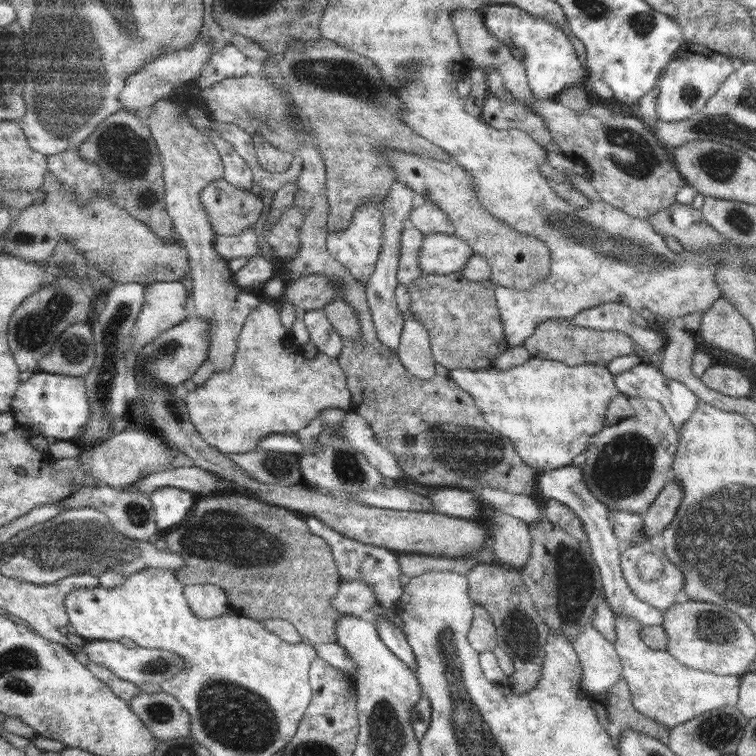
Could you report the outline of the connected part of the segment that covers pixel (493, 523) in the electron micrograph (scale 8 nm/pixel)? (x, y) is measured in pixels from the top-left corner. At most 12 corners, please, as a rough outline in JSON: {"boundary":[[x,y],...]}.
{"boundary":[[487,509],[496,565],[522,570],[530,558],[528,524]]}

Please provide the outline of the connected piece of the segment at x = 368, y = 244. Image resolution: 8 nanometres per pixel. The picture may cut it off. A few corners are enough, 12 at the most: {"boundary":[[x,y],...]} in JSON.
{"boundary":[[385,198],[371,201],[328,253],[366,284],[382,250]]}

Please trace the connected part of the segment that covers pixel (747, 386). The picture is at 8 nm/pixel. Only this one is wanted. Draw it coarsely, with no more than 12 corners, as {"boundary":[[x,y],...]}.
{"boundary":[[714,362],[700,380],[732,398],[750,397],[752,379],[730,362]]}

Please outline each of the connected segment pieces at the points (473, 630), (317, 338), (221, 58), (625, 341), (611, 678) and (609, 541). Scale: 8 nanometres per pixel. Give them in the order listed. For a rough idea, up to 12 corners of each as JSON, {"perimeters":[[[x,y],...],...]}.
{"perimeters":[[[473,605],[468,642],[476,652],[498,645],[491,614]],[[323,309],[303,317],[310,342],[320,353],[337,357],[343,340]],[[228,43],[200,70],[205,89],[225,78],[246,75],[248,59]],[[544,320],[522,346],[532,358],[568,366],[607,365],[638,355],[660,368],[622,332]],[[593,619],[572,648],[582,665],[586,697],[622,678],[615,646]],[[582,466],[542,471],[535,495],[570,507],[584,523],[612,614],[661,625],[663,611],[638,600],[622,576],[608,507]]]}

